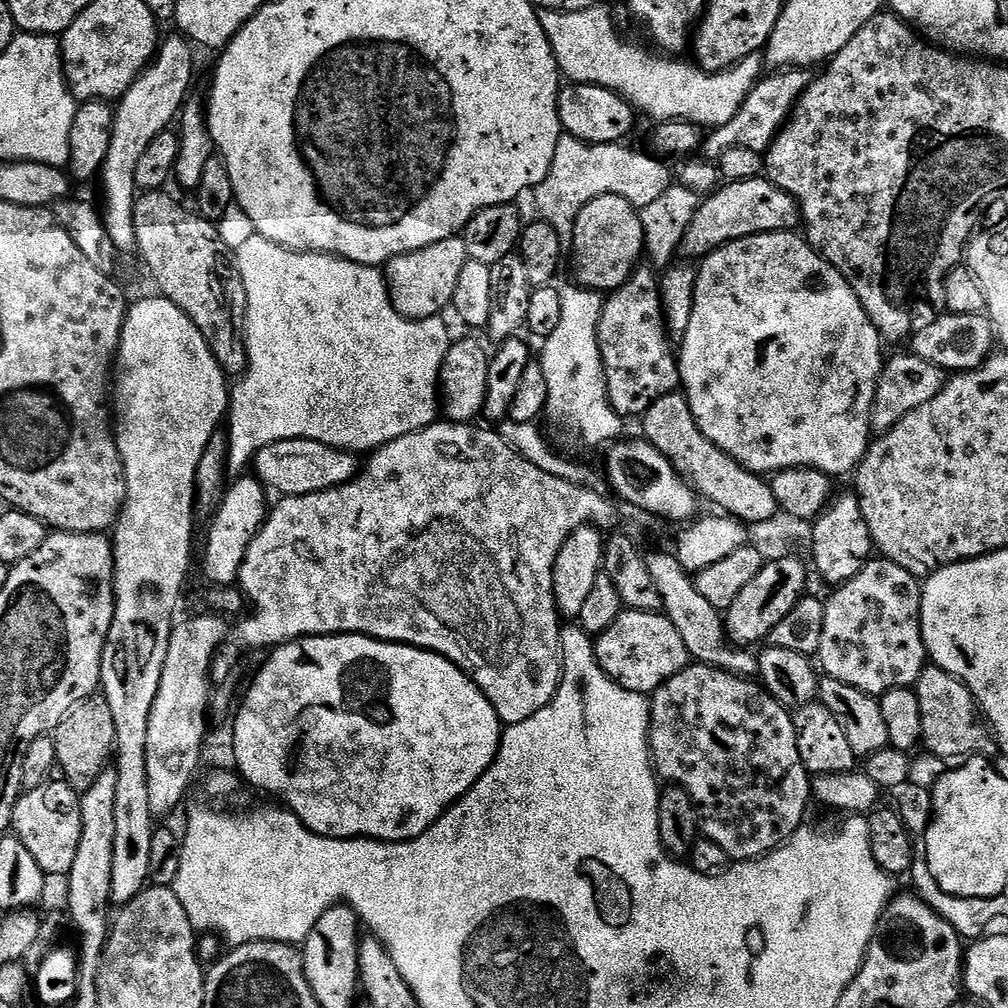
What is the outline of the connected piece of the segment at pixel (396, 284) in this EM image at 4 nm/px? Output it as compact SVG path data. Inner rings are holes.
M460 236L449 240L434 242L422 250L402 254L383 265L384 282L388 285L388 297L397 314L407 320L425 320L431 316L440 316L454 298L454 286L458 286L458 274L469 260L468 251Z

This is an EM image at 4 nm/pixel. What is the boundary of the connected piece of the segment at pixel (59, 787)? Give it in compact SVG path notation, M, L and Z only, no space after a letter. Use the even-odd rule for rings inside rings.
M57 778L53 782L45 782L36 789L25 791L17 800L12 815L11 831L30 850L34 862L43 870L45 877L67 877L68 872L74 866L74 857L78 854L78 842L82 842L82 810L80 809L80 796L77 789L63 778Z

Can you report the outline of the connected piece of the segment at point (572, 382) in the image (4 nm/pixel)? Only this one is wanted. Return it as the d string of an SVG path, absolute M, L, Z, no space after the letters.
M572 282L565 288L561 287L559 293L562 314L558 317L554 334L543 341L544 349L538 356L548 391L547 419L552 419L553 426L561 428L570 439L588 448L619 441L625 421L608 402L604 389L604 367L596 341L596 327L604 309L605 297Z

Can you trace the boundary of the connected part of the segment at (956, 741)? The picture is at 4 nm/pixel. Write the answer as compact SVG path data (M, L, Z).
M926 666L916 679L914 691L922 716L921 741L929 753L945 762L960 762L985 751L983 748L987 746L988 740L990 744L989 725L979 704L961 680L954 678L946 670Z

